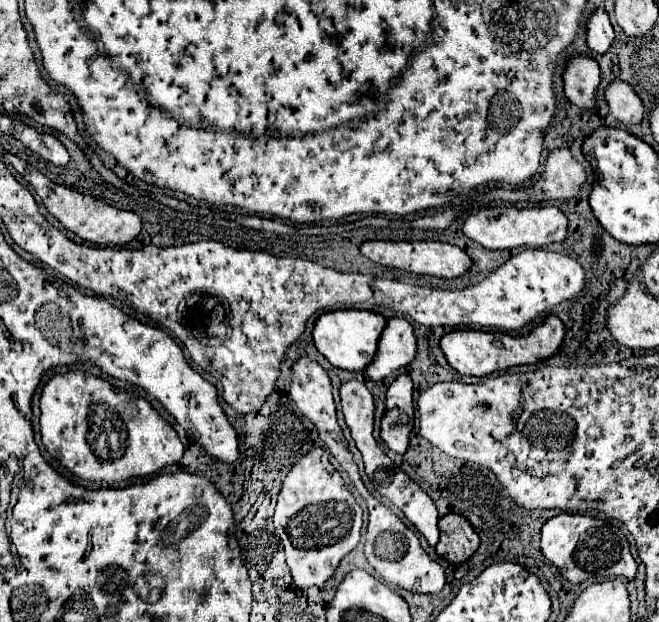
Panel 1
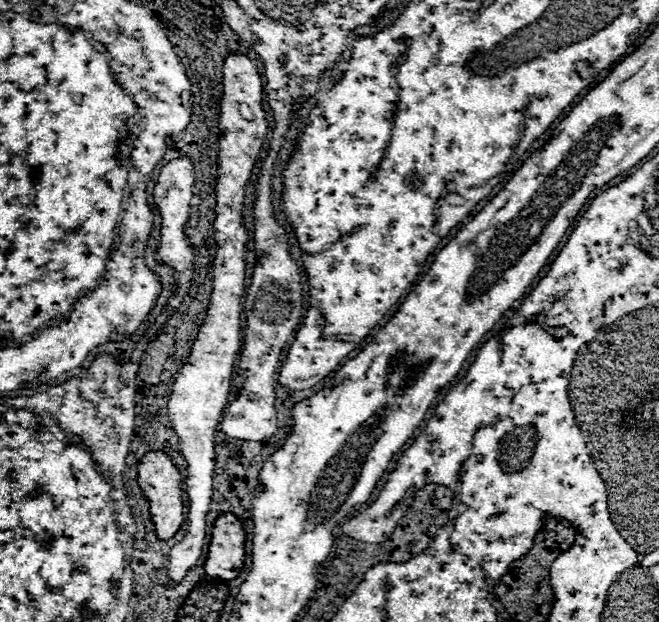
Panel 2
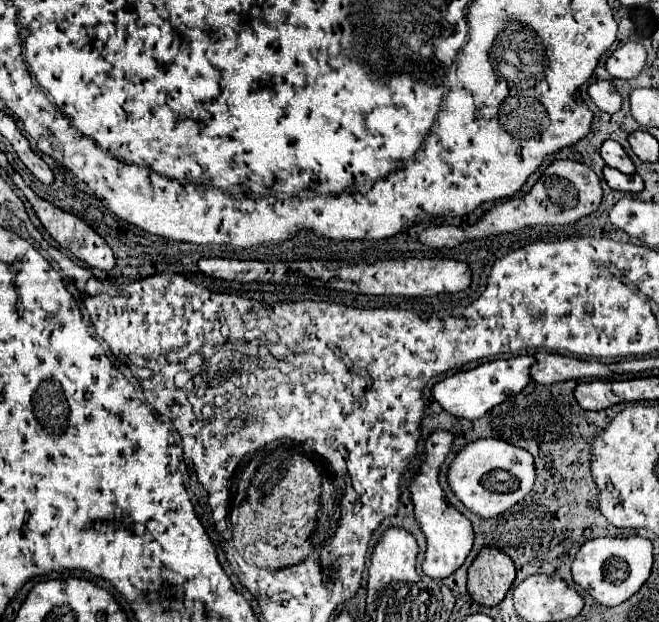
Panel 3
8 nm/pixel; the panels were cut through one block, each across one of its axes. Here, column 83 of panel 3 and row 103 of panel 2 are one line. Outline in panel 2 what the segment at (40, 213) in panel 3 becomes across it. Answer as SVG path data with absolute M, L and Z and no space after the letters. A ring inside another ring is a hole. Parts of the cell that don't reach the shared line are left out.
M228 54L224 58L222 64L222 84L224 84L224 94L222 94L222 102L220 102L220 140L218 140L218 180L216 180L216 218L214 218L214 240L216 240L216 260L214 260L214 282L212 282L212 298L210 298L210 306L204 318L204 324L200 326L196 340L192 344L188 362L184 364L184 368L178 372L176 382L172 386L172 392L168 396L168 418L172 424L172 430L178 434L178 444L180 444L180 454L184 456L186 464L188 464L188 472L186 472L186 494L188 494L188 532L184 536L182 542L178 542L172 550L170 550L170 558L168 558L168 578L172 580L172 584L180 584L182 578L186 576L186 572L194 566L194 562L200 558L202 554L202 546L204 546L204 538L206 538L206 514L208 514L208 506L210 506L210 496L212 496L212 476L214 476L214 432L216 426L220 422L222 410L226 406L226 396L228 396L228 388L230 388L230 378L234 372L234 360L238 356L240 350L240 314L242 314L242 296L244 296L244 280L246 280L246 242L248 242L248 234L246 228L242 224L242 208L244 208L244 190L252 172L252 166L258 158L258 152L264 144L264 134L266 134L266 112L262 108L262 78L254 66L254 62L246 56L246 54ZM242 106L250 106L252 110L252 118L244 118L240 108Z

